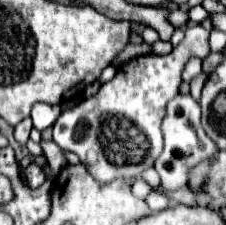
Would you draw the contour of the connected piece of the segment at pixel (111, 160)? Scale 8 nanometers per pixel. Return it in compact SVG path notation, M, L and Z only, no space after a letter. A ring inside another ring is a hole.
M202 24L186 26L184 40L170 54L164 54L164 56L146 54L146 56L138 56L138 58L126 62L124 68L118 68L116 76L110 82L104 82L100 86L96 96L86 98L86 100L78 102L74 108L64 110L60 114L60 118L52 126L54 142L62 150L74 152L80 158L80 162L88 168L88 172L96 178L96 182L100 182L100 184L112 182L116 178L138 178L138 176L142 176L142 172L146 168L152 168L156 158L160 156L160 150L162 150L160 124L162 124L162 118L166 114L168 100L172 100L178 94L180 82L182 82L182 78L180 78L182 66L186 64L186 60L190 56L198 56L198 58L208 56L208 52L210 52L208 38L210 38L210 30L206 30Z

